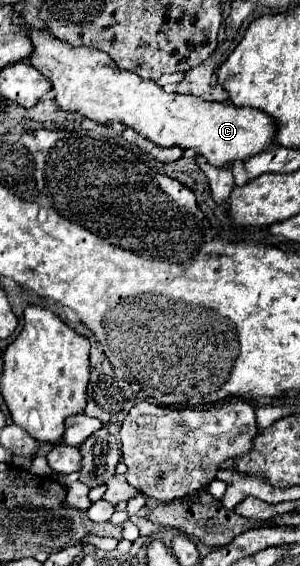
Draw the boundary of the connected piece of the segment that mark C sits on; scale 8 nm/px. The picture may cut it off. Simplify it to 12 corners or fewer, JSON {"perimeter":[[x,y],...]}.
{"perimeter":[[29,28],[55,104],[223,168],[275,146],[261,110],[167,94]]}

